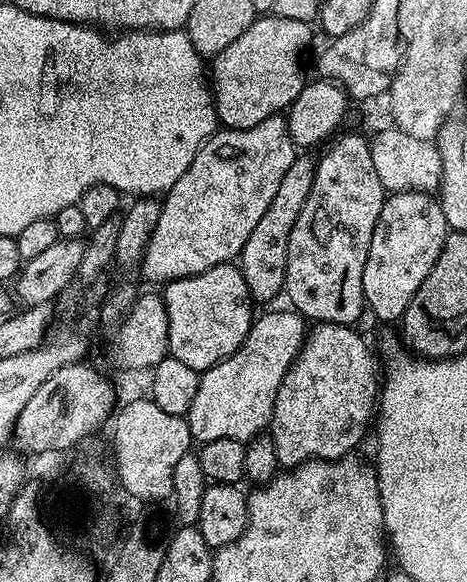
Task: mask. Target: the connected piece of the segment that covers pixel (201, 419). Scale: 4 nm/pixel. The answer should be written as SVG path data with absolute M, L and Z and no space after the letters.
M285 308L263 317L261 314L250 326L242 346L201 374L196 399L192 399L192 407L185 416L195 442L236 439L245 443L269 426L276 391L280 391L284 375L298 358L308 332L307 318L293 308Z

